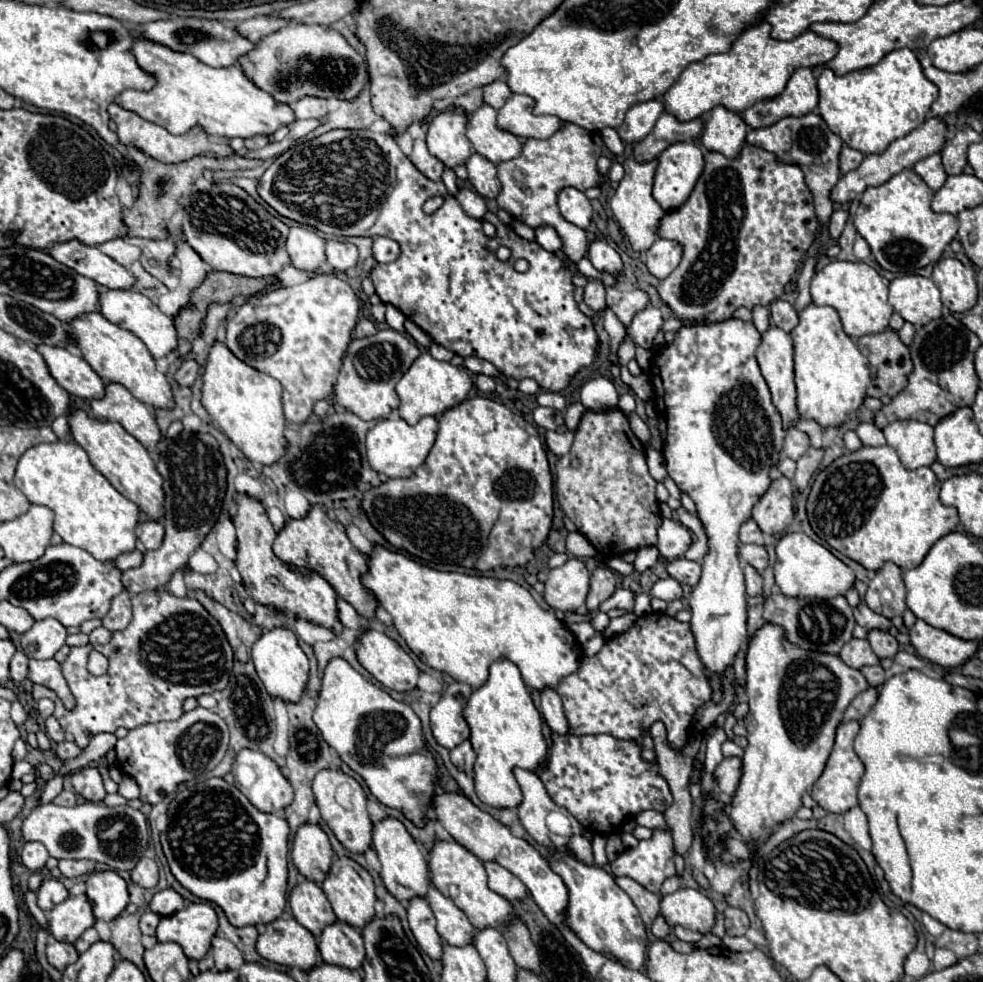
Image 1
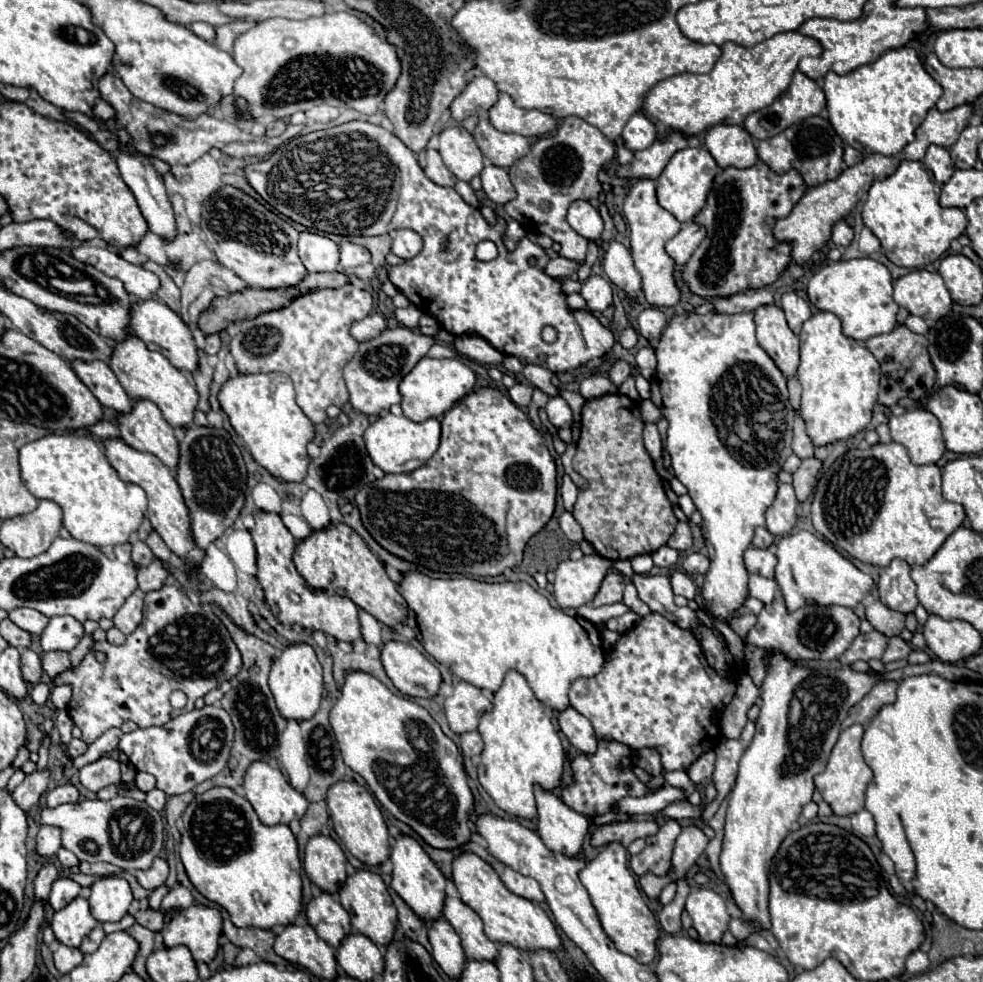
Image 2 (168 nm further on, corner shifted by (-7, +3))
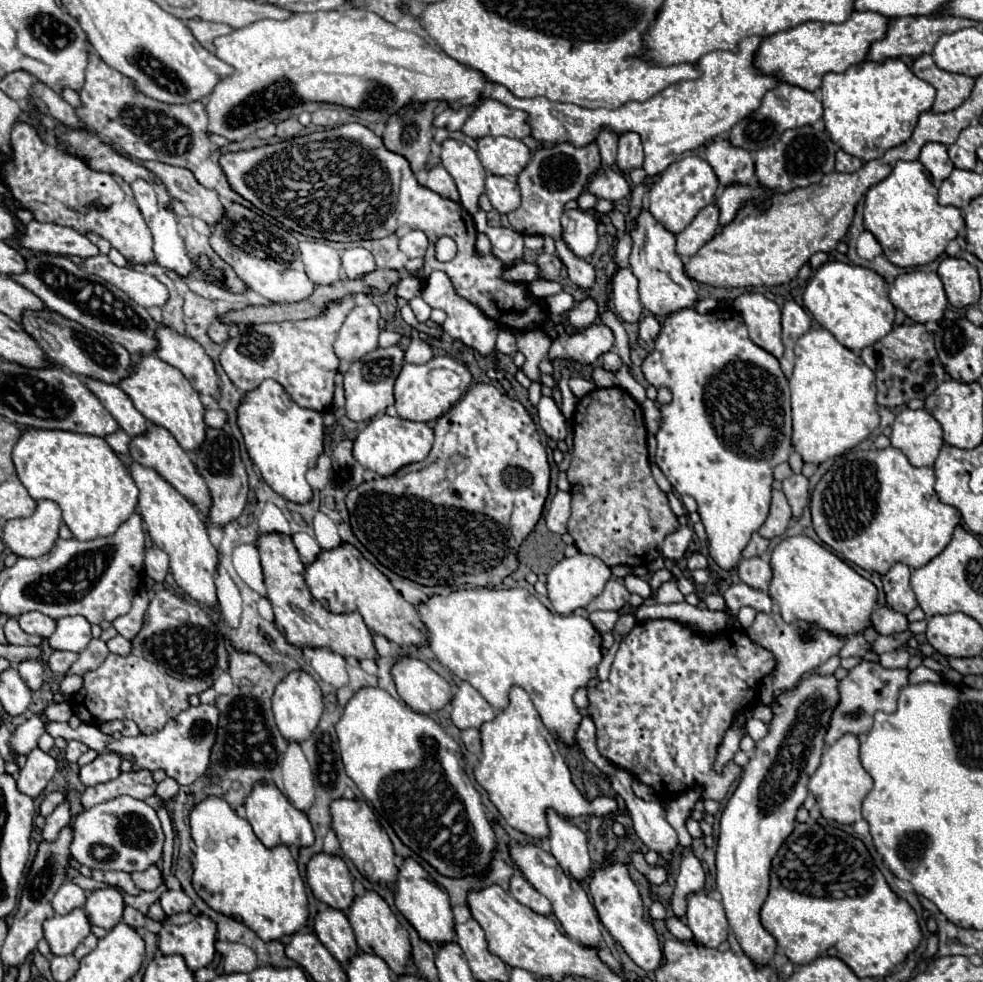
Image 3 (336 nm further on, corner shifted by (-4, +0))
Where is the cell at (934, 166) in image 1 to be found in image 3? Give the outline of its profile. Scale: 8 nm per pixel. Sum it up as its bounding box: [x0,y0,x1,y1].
[920,142,954,184]

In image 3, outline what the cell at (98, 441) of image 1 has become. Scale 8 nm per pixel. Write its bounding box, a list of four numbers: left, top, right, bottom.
[128,462,218,606]

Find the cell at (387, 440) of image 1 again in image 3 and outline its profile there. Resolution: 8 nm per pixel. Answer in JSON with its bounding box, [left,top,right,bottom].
[354,414,434,476]

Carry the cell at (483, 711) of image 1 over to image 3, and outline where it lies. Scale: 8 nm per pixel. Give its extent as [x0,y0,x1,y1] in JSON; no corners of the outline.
[474,686,618,836]

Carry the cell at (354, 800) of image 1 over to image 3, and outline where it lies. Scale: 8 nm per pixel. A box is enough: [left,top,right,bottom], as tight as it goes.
[330,798,398,882]

